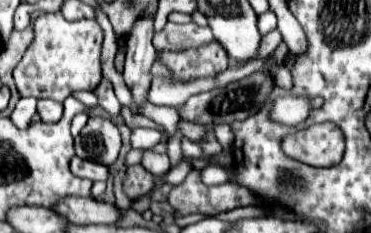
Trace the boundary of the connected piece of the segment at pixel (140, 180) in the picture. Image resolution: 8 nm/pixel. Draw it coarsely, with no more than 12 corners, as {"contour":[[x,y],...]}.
{"contour":[[142,164],[128,168],[124,192],[130,198],[148,194],[154,176]]}

